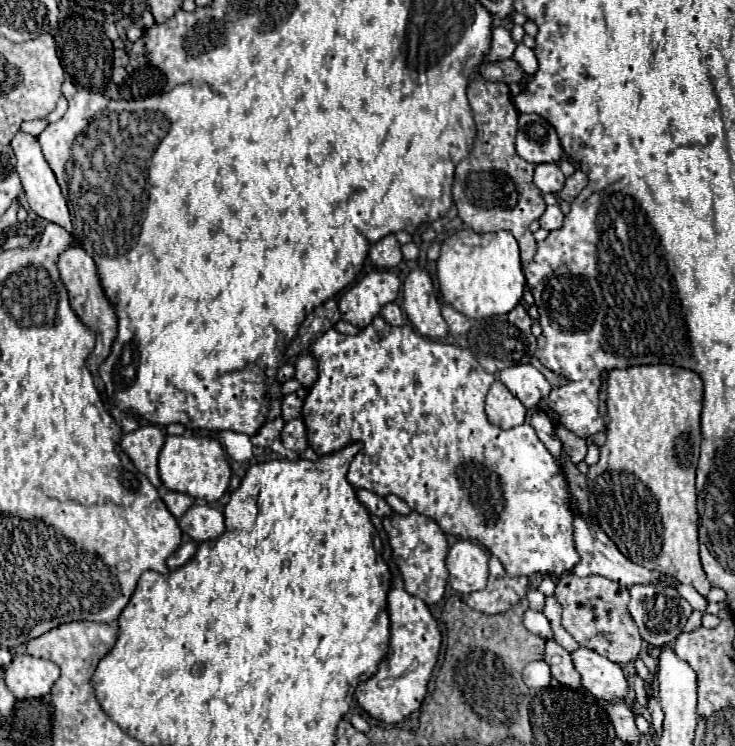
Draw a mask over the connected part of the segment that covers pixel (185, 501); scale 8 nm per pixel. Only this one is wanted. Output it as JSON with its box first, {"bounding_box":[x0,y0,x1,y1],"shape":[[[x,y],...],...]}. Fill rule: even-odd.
{"bounding_box":[162,490,194,518],"shape":[[[166,490],[164,496],[162,496],[166,508],[170,510],[172,516],[180,518],[192,504],[194,504],[194,498],[190,498],[188,494],[182,494],[182,492],[172,492],[172,490]]]}

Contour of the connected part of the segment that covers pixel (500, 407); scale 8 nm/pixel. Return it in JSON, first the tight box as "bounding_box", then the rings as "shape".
{"bounding_box":[486,380,526,430],"shape":[[[496,380],[486,396],[486,414],[494,426],[510,430],[524,424],[526,408],[514,394],[510,394],[510,390],[502,382]]]}

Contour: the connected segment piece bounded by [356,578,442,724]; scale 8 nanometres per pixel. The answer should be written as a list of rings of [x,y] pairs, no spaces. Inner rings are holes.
[[[402,578],[398,580],[398,584],[394,582],[388,592],[388,614],[390,614],[390,650],[386,658],[380,662],[378,672],[356,688],[356,700],[360,708],[368,712],[372,718],[386,724],[400,724],[414,710],[420,708],[426,696],[428,680],[438,660],[442,636],[428,606],[420,598],[414,598],[404,590]]]

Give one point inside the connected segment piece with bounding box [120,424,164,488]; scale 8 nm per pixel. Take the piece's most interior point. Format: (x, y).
(143, 446)

